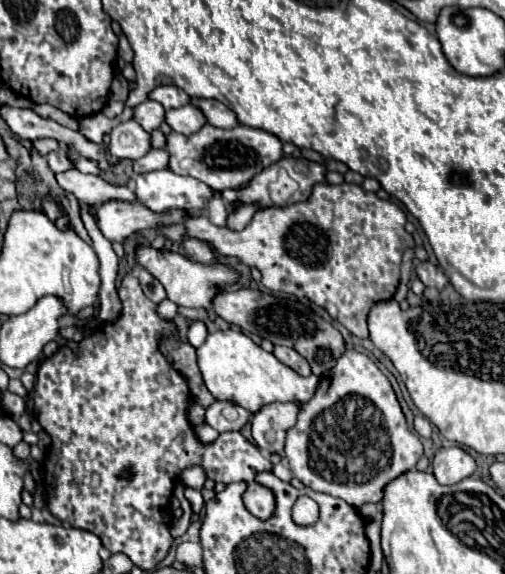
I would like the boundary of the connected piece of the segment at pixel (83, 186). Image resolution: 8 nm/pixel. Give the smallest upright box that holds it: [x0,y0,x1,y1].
[56,170,134,206]

